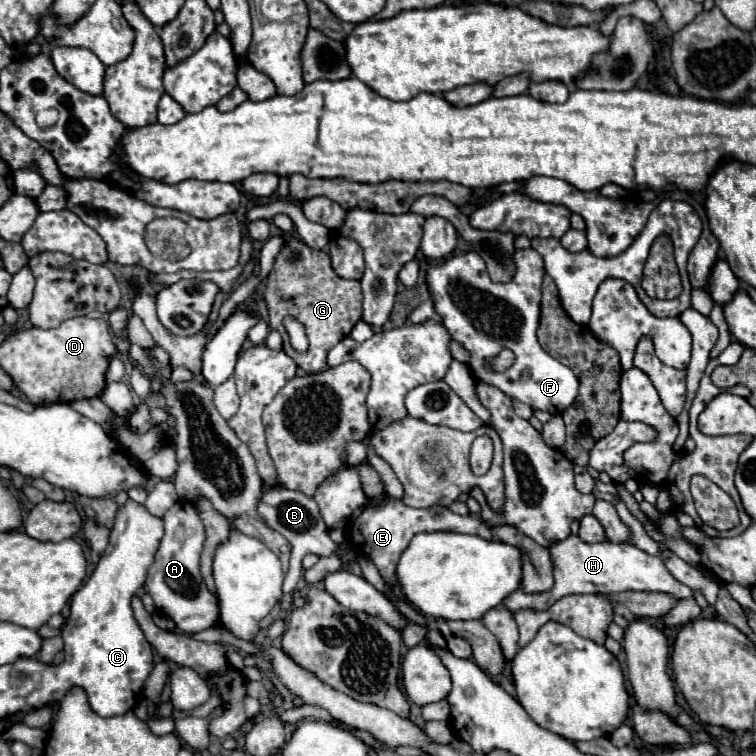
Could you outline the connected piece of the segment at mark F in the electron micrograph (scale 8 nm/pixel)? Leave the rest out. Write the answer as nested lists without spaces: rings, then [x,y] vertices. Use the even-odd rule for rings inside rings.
[[[532,248],[516,250],[514,262],[518,272],[508,284],[494,284],[488,278],[486,264],[476,252],[450,256],[442,262],[422,262],[426,284],[432,294],[436,312],[452,338],[468,350],[470,370],[476,380],[502,390],[508,398],[516,398],[534,410],[550,414],[564,412],[578,396],[578,378],[574,372],[552,358],[538,342],[536,330],[540,320],[540,286],[544,278],[544,262]],[[502,348],[516,354],[516,362],[506,372],[490,372],[484,368],[484,358],[496,356]]]

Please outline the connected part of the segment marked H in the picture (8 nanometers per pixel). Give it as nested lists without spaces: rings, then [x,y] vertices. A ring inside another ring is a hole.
[[[568,536],[562,542],[550,544],[550,556],[554,562],[554,586],[548,592],[542,594],[528,594],[518,589],[506,600],[504,606],[512,612],[516,610],[546,610],[556,600],[568,594],[590,594],[590,592],[602,592],[602,594],[614,594],[614,592],[626,592],[626,590],[646,590],[646,592],[666,592],[676,596],[678,600],[690,598],[692,590],[684,584],[680,584],[664,566],[664,562],[658,556],[650,556],[630,544],[616,544],[616,542],[602,542],[602,544],[586,544],[578,536]]]

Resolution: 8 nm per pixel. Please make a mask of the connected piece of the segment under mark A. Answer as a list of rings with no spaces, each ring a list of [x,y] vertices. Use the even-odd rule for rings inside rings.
[[[176,502],[176,506],[172,506],[162,520],[164,538],[160,540],[152,566],[148,568],[144,588],[152,596],[156,608],[172,618],[184,634],[194,634],[214,626],[214,622],[218,620],[218,600],[208,592],[200,576],[200,554],[206,540],[204,526],[190,502]]]

